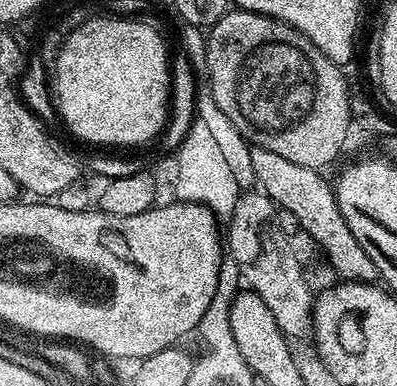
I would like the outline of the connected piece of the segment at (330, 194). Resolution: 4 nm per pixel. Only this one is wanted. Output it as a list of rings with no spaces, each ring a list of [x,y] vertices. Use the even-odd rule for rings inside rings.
[[[262,148],[251,149],[251,164],[256,185],[273,203],[289,210],[295,215],[298,227],[307,232],[310,238],[321,248],[332,268],[340,275],[340,279],[376,283],[380,276],[378,268],[368,258],[366,251],[355,241],[350,227],[339,210],[336,191],[322,177],[318,169],[299,166],[279,154],[271,154]]]

